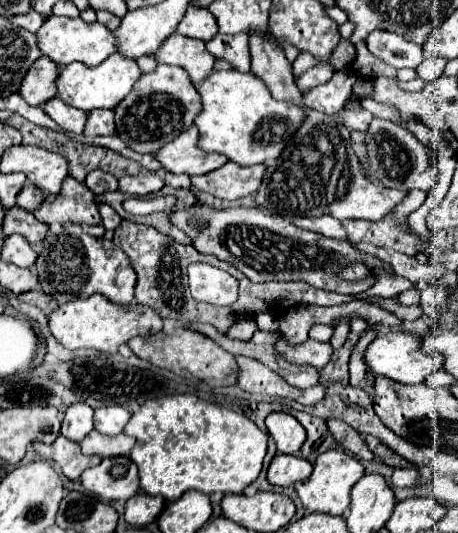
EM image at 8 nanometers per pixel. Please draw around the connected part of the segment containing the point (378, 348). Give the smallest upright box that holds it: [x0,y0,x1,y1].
[364,331,440,385]

